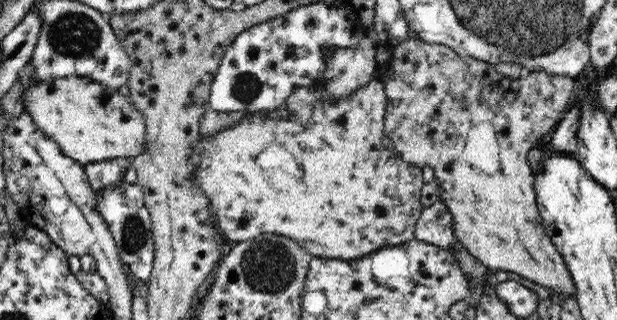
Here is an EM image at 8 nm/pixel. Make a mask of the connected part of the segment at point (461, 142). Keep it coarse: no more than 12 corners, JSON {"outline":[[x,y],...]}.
{"outline":[[389,47],[384,135],[489,271],[574,297],[527,153],[575,78]]}

